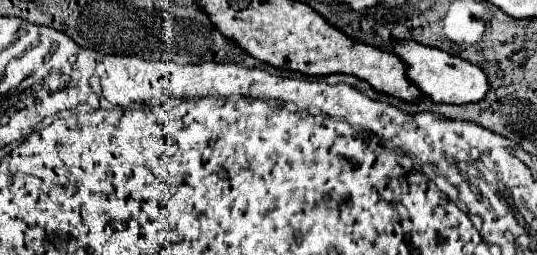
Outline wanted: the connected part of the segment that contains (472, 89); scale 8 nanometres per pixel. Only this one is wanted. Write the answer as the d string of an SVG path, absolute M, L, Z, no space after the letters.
M399 42L393 46L393 50L409 68L407 68L407 76L409 80L433 102L447 102L447 104L469 104L469 102L479 102L487 96L489 92L489 80L487 74L471 64L465 62L457 56L451 56L439 48L431 48L431 46L423 46L417 42Z

